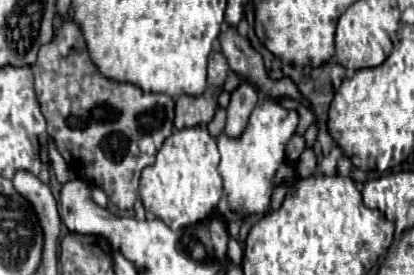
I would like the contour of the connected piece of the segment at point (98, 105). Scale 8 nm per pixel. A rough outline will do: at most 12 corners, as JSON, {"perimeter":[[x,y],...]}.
{"perimeter":[[65,20],[33,64],[47,134],[119,210],[175,100],[105,78]]}

